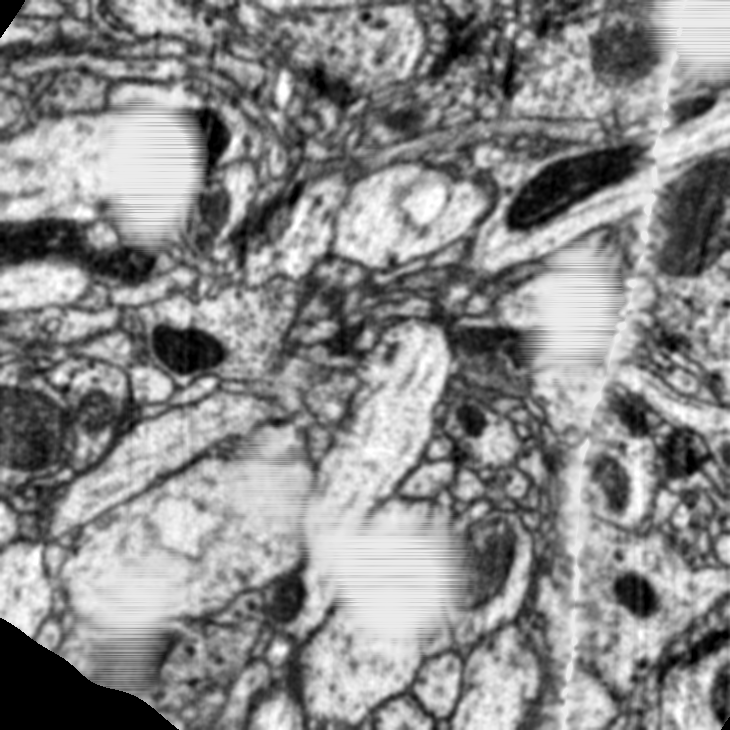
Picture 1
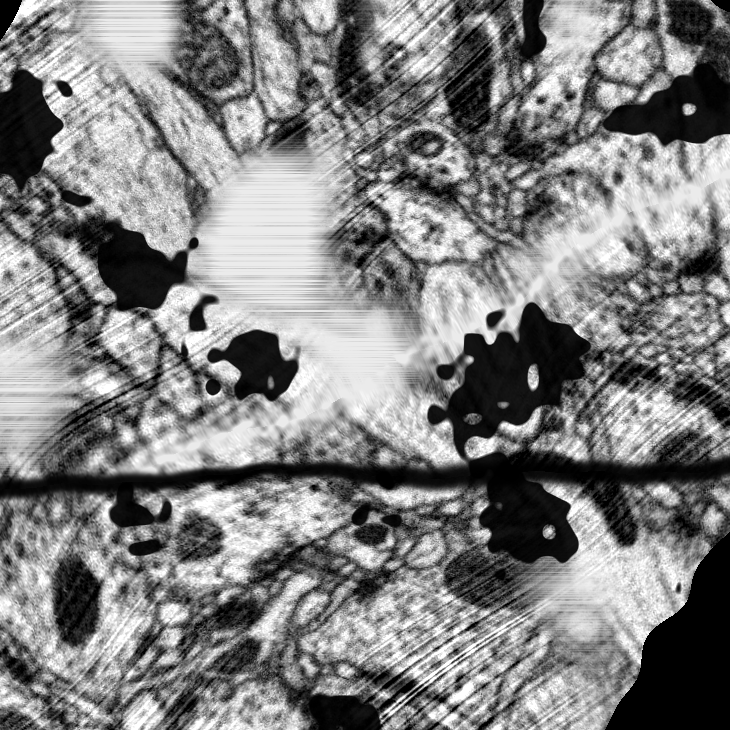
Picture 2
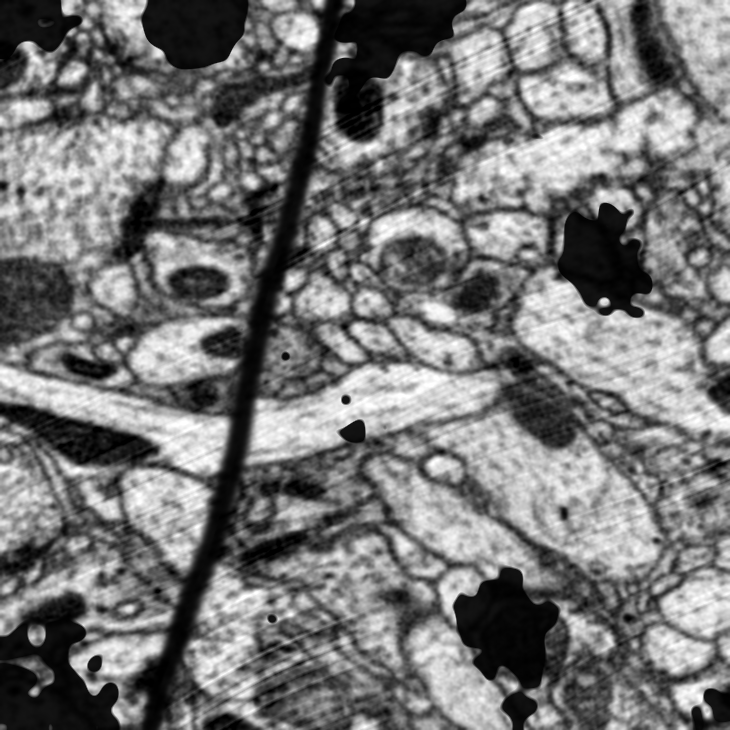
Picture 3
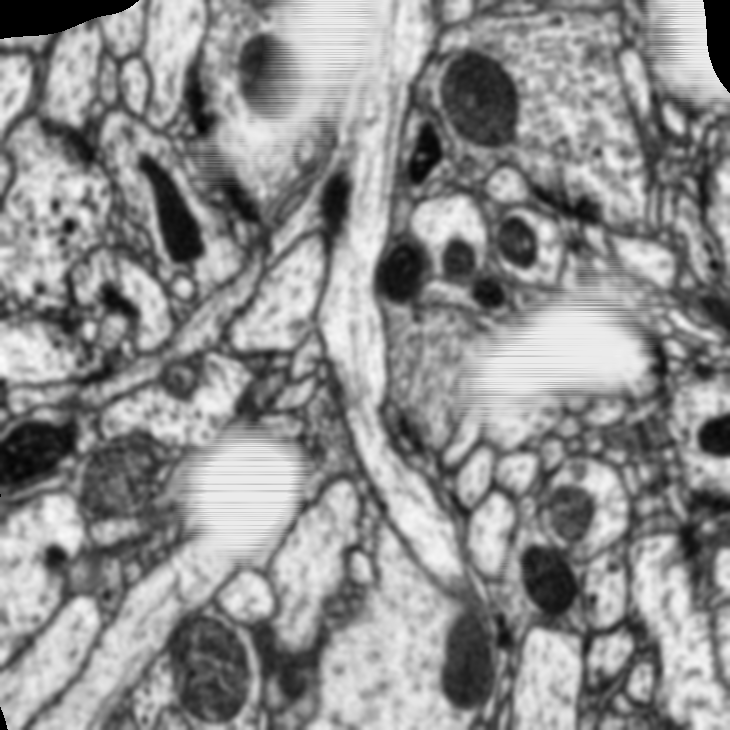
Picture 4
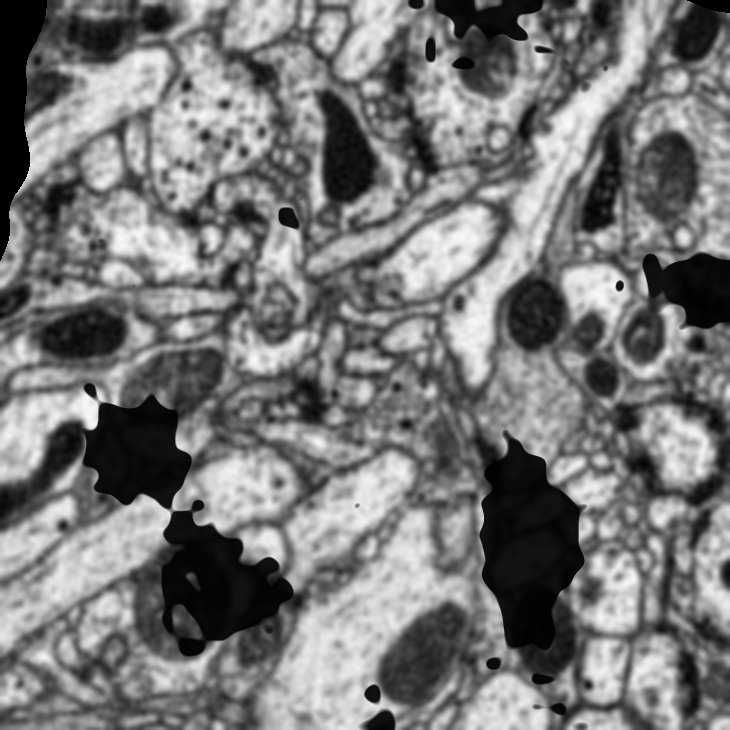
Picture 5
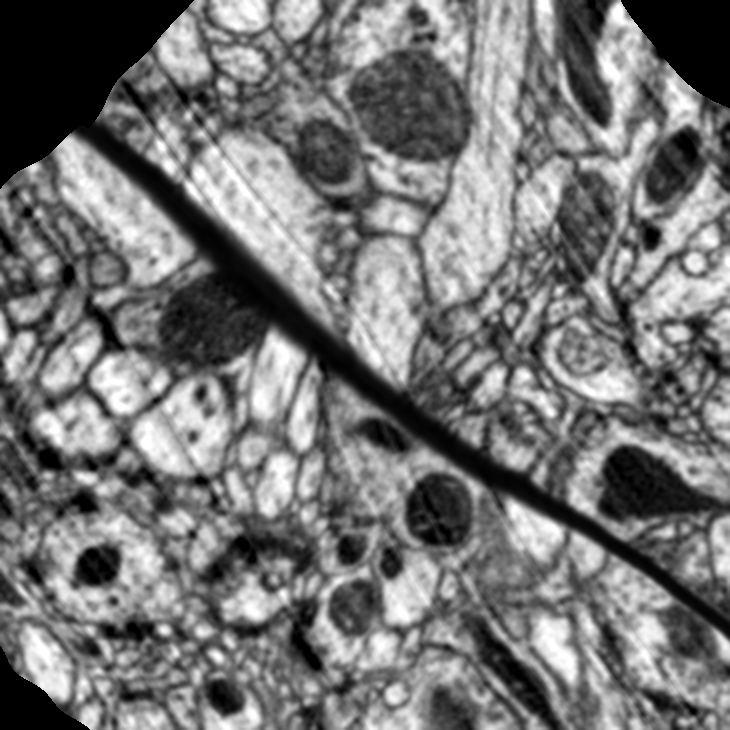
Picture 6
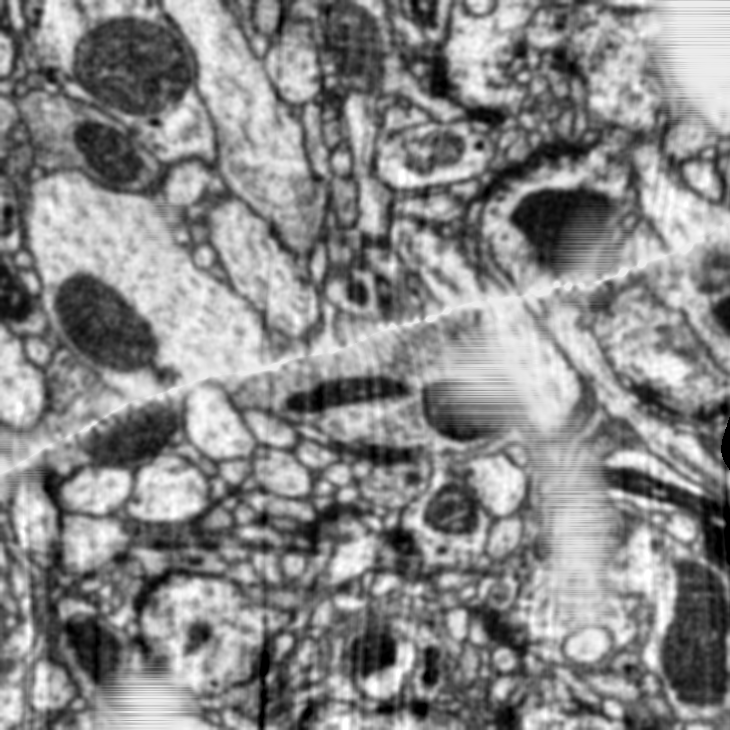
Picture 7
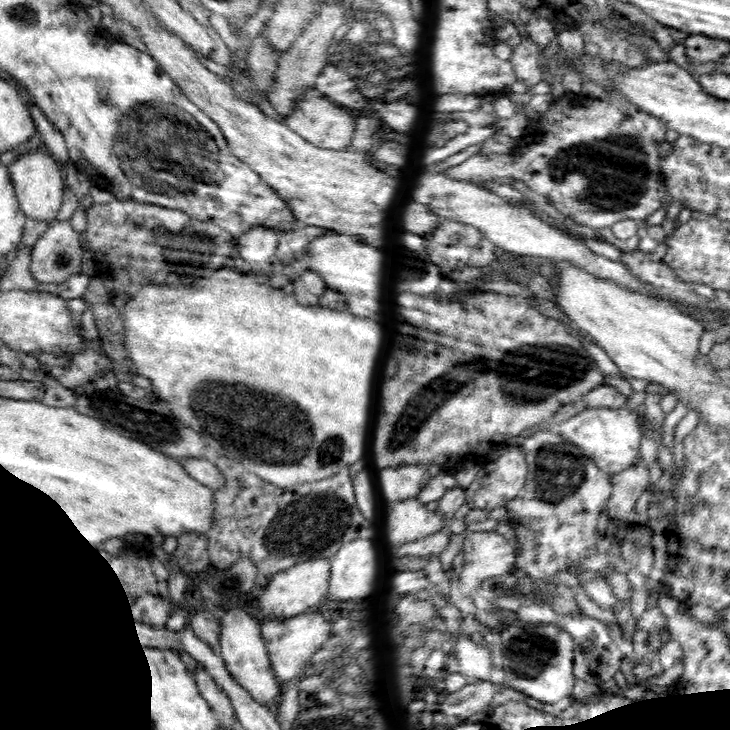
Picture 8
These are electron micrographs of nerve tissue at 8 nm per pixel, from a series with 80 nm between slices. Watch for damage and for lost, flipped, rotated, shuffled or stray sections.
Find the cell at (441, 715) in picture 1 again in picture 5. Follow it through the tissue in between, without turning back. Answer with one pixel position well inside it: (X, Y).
(603, 662)

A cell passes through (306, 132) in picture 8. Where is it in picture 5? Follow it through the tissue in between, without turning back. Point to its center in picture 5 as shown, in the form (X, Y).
(182, 442)

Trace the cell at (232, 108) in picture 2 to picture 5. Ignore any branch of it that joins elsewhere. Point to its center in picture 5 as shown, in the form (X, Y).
(262, 545)

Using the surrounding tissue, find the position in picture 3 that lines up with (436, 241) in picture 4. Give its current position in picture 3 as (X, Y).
(187, 358)

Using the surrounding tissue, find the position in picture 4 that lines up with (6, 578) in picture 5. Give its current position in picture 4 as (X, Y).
(57, 696)

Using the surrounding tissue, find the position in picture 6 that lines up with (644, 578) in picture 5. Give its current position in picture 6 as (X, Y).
(167, 472)

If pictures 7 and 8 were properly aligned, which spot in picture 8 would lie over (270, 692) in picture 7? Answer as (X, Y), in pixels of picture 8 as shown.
(440, 706)

